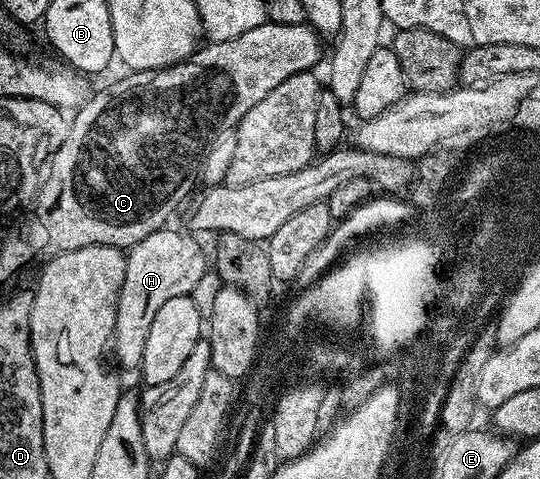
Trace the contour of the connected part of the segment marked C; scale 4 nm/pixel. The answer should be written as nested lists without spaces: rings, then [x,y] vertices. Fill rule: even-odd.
[[[267,20],[264,24],[260,24],[260,28],[252,28],[240,36],[235,36],[232,40],[207,41],[205,44],[199,45],[189,58],[185,58],[183,62],[178,62],[174,66],[166,66],[162,70],[135,70],[127,73],[125,75],[127,78],[122,78],[119,82],[104,87],[99,94],[91,93],[86,101],[78,107],[73,117],[69,119],[66,135],[58,151],[49,155],[50,171],[47,174],[45,171],[36,195],[36,210],[42,213],[42,222],[45,223],[48,236],[50,236],[50,248],[54,248],[59,254],[89,246],[129,248],[140,240],[144,240],[144,236],[152,236],[152,232],[163,229],[169,223],[166,221],[173,216],[174,209],[181,204],[182,197],[193,188],[194,182],[190,177],[193,174],[195,177],[202,158],[210,149],[210,143],[214,141],[218,131],[237,127],[238,121],[252,107],[260,104],[260,100],[264,100],[264,96],[268,96],[268,92],[272,92],[272,88],[276,88],[286,79],[310,71],[309,69],[314,67],[322,56],[322,42],[321,35],[318,35],[309,23],[286,25]]]

